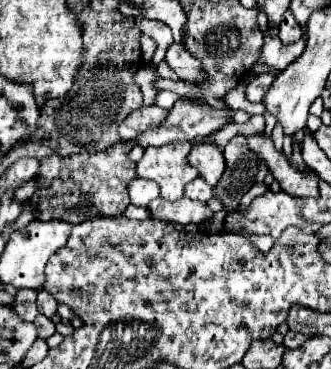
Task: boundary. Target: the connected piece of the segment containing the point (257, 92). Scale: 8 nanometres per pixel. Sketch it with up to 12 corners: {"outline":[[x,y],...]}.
{"outline":[[260,74],[246,86],[246,98],[260,102],[274,80]]}

